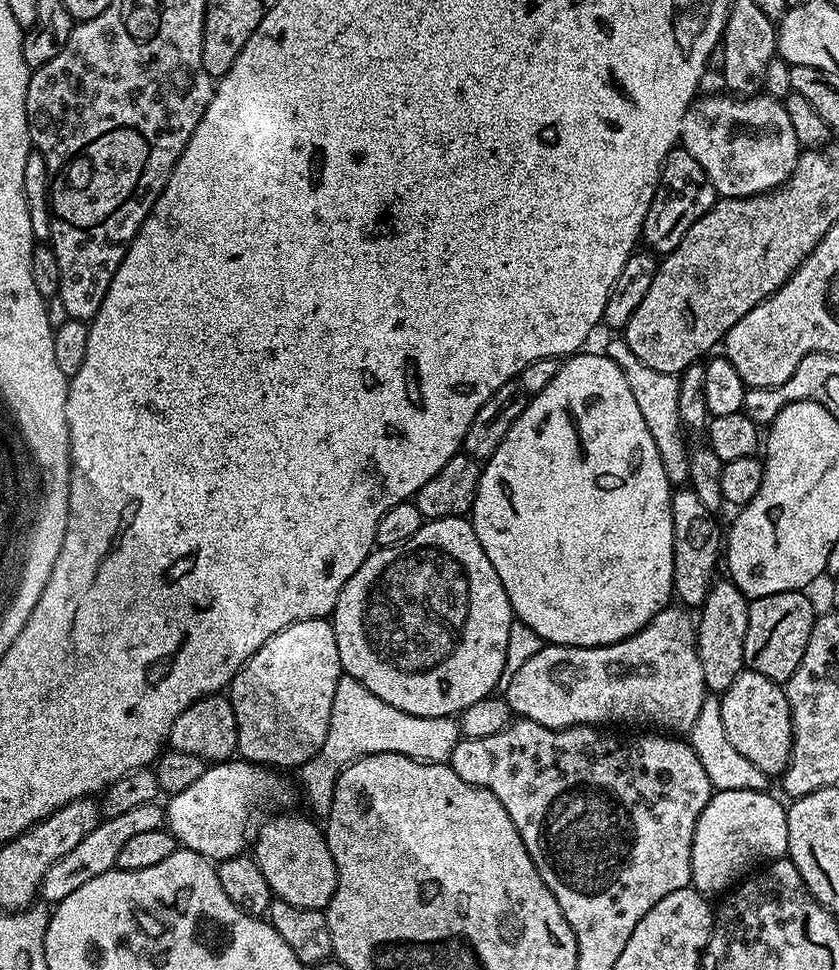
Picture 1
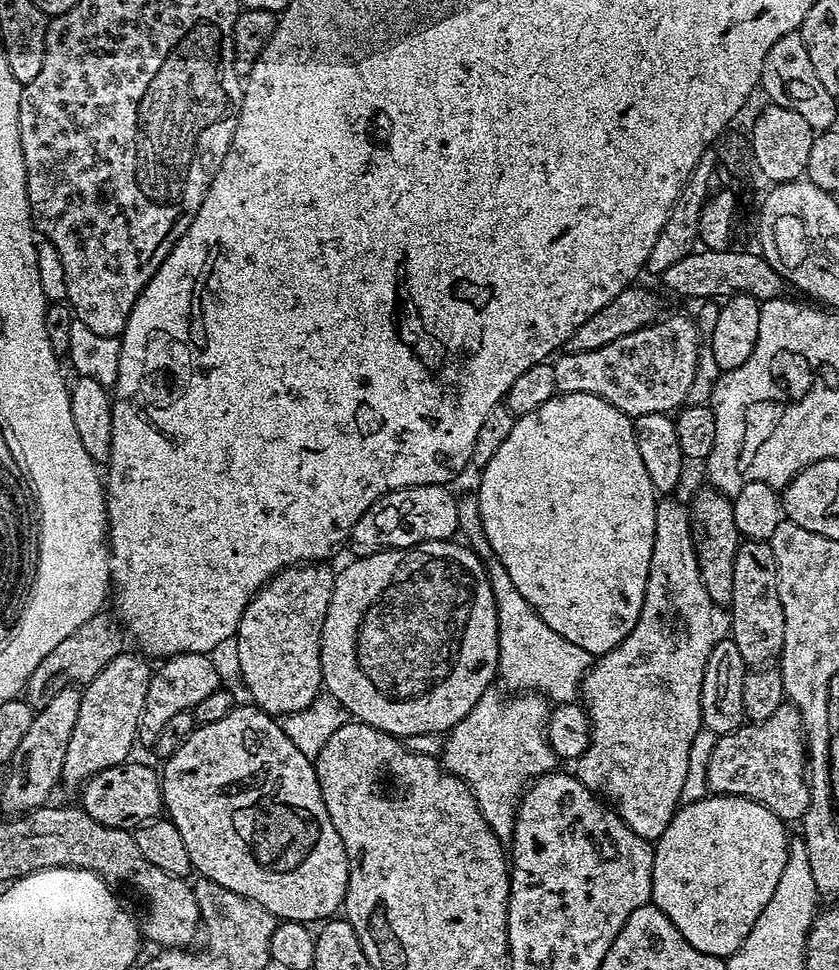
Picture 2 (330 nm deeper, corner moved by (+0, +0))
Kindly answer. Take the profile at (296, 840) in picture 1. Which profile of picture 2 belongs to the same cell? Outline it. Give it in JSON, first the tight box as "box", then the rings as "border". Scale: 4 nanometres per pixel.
{"box":[159,706,348,922],"border":[[[237,706],[230,710],[230,714],[226,714],[226,718],[218,718],[218,722],[210,722],[209,724],[201,724],[195,728],[190,734],[190,738],[186,738],[186,742],[182,742],[182,747],[174,750],[172,756],[167,757],[163,761],[164,772],[159,773],[160,789],[164,795],[163,811],[166,813],[167,819],[174,822],[174,826],[178,826],[178,834],[182,834],[182,842],[186,842],[186,850],[190,853],[190,862],[193,869],[199,873],[203,879],[210,882],[218,882],[218,886],[222,886],[226,890],[234,890],[234,894],[242,894],[242,898],[250,898],[254,902],[258,902],[258,906],[266,906],[266,910],[270,910],[270,914],[276,916],[277,921],[281,920],[298,920],[301,922],[323,922],[329,918],[335,917],[341,911],[344,903],[344,895],[348,889],[348,859],[346,858],[346,850],[342,846],[342,838],[338,838],[338,830],[334,830],[334,822],[330,822],[330,814],[326,814],[326,802],[322,802],[322,790],[318,786],[318,778],[316,777],[316,765],[313,761],[306,758],[306,754],[302,754],[302,750],[298,750],[298,746],[294,746],[294,742],[290,742],[290,738],[286,738],[286,734],[282,730],[280,720],[277,717],[270,716],[261,708],[255,706]]]}

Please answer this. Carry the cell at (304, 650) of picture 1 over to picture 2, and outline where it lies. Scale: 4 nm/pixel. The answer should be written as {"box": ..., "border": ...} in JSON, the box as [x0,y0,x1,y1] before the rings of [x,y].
{"box":[234,562,336,718],"border":[[[305,562],[291,568],[284,568],[276,573],[246,606],[246,610],[240,619],[240,626],[236,629],[234,645],[236,644],[236,660],[240,663],[240,676],[244,679],[244,684],[248,687],[249,694],[252,695],[251,703],[270,716],[283,718],[290,715],[291,712],[306,710],[306,706],[310,706],[310,702],[314,702],[314,698],[319,696],[322,691],[324,679],[322,678],[322,662],[320,661],[320,635],[322,634],[322,626],[330,606],[330,598],[334,594],[334,586],[336,585],[336,572],[333,569],[328,569],[328,566],[324,562]]]}

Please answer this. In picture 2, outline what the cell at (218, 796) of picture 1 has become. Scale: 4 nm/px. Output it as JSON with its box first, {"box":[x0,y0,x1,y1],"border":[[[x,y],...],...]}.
{"box":[82,762,164,830],"border":[[[125,762],[118,766],[110,766],[84,781],[82,807],[86,814],[90,814],[90,818],[94,818],[94,822],[102,822],[102,826],[135,830],[141,824],[146,824],[161,815],[164,795],[160,789],[157,769],[152,769],[148,764],[132,763]]]}

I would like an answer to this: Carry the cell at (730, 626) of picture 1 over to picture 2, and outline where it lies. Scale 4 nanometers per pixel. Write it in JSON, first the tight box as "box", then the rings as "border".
{"box":[690,486,742,605],"border":[[[704,486],[704,489],[693,500],[690,500],[690,511],[692,514],[692,527],[698,533],[696,557],[702,574],[702,586],[706,586],[706,594],[712,600],[713,605],[731,605],[732,595],[734,594],[734,558],[742,539],[738,526],[734,522],[732,500],[723,496],[717,488]]]}

